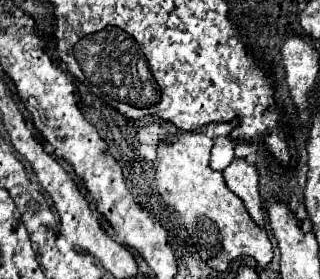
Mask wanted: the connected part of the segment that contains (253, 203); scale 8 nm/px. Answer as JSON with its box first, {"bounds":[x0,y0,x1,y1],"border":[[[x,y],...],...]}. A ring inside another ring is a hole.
{"bounds":[224,160,266,228],"border":[[[234,160],[224,172],[224,180],[226,186],[238,196],[242,198],[250,218],[264,228],[266,224],[266,214],[264,214],[264,200],[260,196],[260,188],[258,188],[258,174],[256,168],[252,164],[248,164],[246,160]]]}

